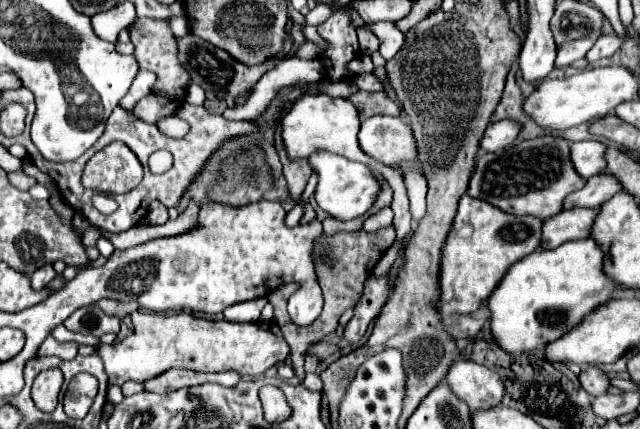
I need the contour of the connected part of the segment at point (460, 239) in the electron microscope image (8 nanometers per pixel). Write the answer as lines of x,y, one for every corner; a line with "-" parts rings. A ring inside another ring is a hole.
464,194
460,198
460,208
440,258
440,298
436,300
440,318
444,320
452,314
476,312
480,304
490,296
492,288
496,288
508,266
538,250
540,224
542,222
534,216
508,216
484,200
476,200

